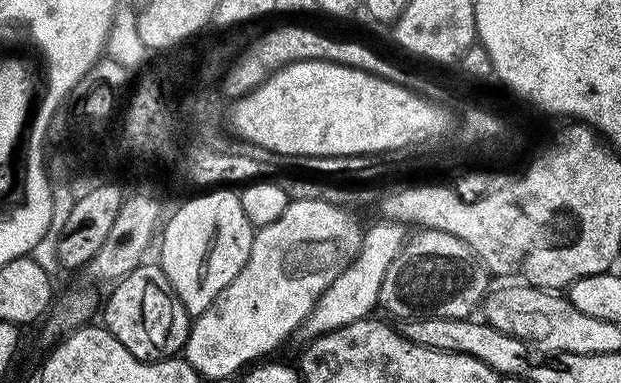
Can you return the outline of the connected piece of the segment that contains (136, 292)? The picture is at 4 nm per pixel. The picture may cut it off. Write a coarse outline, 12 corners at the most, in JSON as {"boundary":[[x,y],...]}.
{"boundary":[[159,264],[111,286],[103,328],[140,361],[175,357],[190,314]]}

